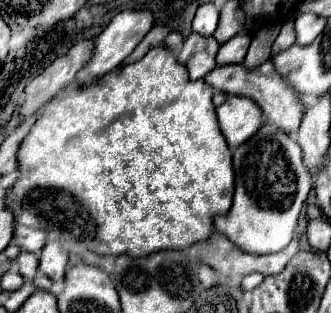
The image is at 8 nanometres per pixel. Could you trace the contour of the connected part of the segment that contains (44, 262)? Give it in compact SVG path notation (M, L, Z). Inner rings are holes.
M49 241L39 257L39 269L53 281L61 283L67 269L67 253L59 241Z

